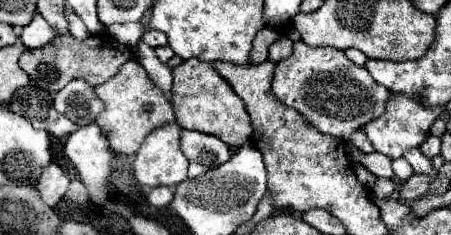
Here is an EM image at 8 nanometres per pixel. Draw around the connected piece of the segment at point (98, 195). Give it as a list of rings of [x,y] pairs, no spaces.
[[[97,123],[83,125],[67,137],[63,147],[65,155],[73,161],[79,179],[89,189],[93,203],[103,205],[107,199],[107,179],[111,175],[111,147]]]

